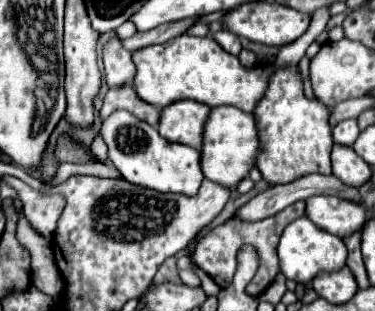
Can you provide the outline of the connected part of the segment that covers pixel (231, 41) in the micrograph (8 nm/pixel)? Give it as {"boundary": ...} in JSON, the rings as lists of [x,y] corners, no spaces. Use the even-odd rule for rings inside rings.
{"boundary":[[[229,30],[215,32],[215,34],[213,34],[213,38],[221,44],[221,48],[223,48],[223,50],[227,50],[227,52],[229,52],[229,54],[233,54],[233,56],[237,56],[237,54],[241,52],[239,36],[235,36],[233,32],[229,32]]]}

